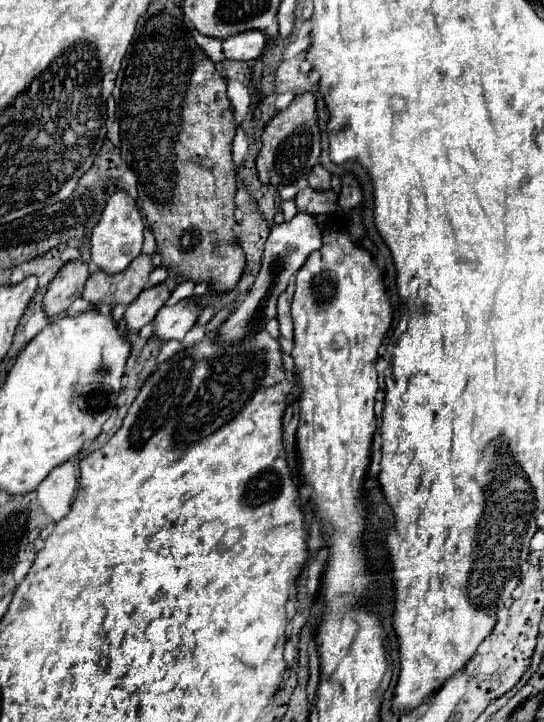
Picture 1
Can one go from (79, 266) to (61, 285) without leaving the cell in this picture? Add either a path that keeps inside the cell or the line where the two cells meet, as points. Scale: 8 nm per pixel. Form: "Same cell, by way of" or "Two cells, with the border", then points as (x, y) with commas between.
Same cell, by way of (72, 277)

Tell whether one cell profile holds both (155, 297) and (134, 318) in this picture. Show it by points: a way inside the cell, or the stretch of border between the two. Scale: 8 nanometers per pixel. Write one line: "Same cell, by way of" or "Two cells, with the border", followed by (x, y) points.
Same cell, by way of (146, 306)

